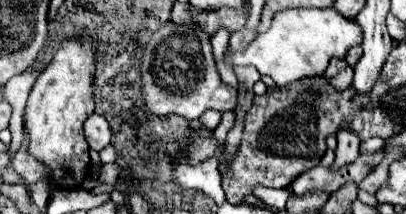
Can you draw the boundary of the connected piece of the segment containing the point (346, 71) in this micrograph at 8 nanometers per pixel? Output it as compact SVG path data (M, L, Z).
M331 58L329 66L325 70L325 76L329 78L329 82L337 90L345 90L353 82L353 68L345 60L341 60L341 58Z

